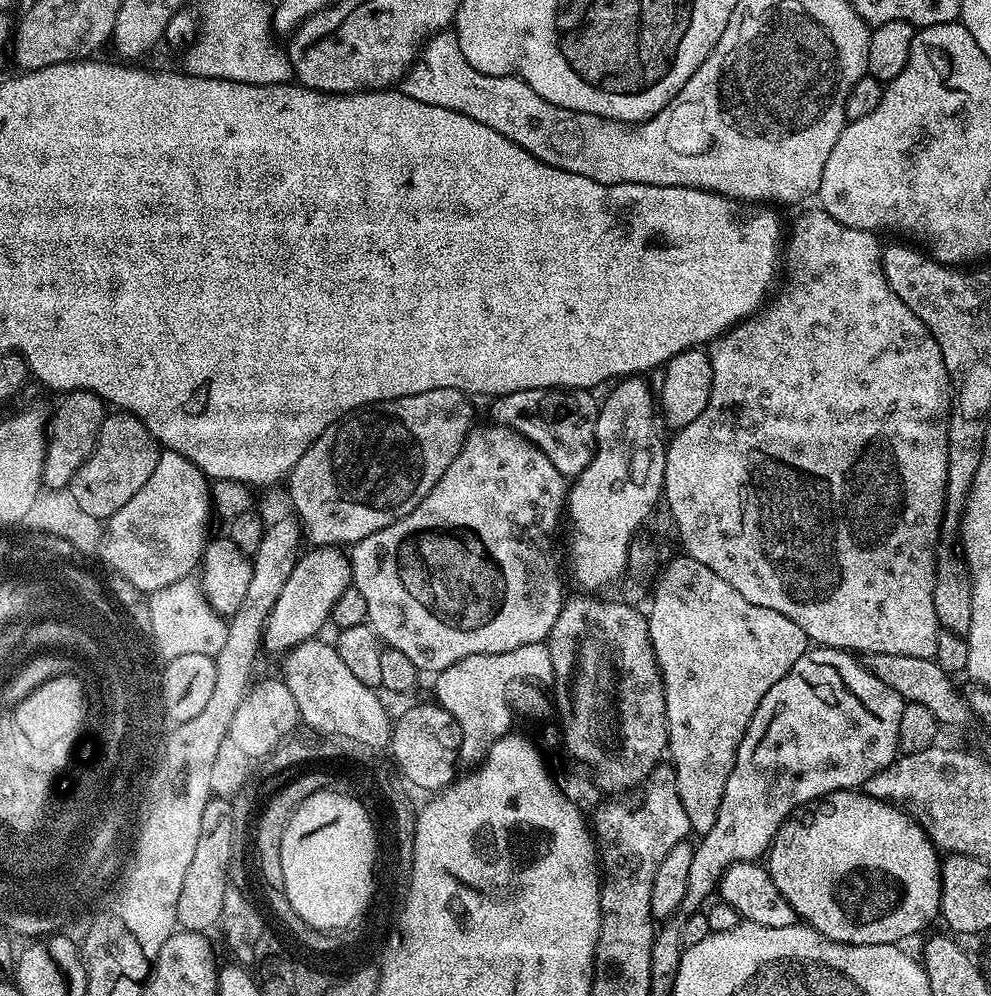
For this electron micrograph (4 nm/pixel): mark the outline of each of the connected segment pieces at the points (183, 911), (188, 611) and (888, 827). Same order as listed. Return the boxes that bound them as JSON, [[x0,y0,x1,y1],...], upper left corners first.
[[176,798,232,934],[148,578,228,661],[766,790,941,945]]

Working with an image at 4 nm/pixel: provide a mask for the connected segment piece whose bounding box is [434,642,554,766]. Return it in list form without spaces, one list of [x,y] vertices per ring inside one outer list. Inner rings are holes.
[[[547,643],[527,644],[514,650],[506,650],[502,654],[472,654],[454,662],[454,666],[446,666],[446,670],[435,673],[436,696],[435,703],[444,708],[458,722],[460,732],[464,735],[464,744],[460,748],[461,761],[468,766],[479,765],[495,744],[513,731],[514,713],[510,693],[515,685],[521,682],[531,682],[548,686],[554,680],[554,662],[550,662],[550,650]]]

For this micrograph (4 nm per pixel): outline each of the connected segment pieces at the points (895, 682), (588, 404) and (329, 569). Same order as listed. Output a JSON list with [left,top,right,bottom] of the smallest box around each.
[[863,653,974,728],[491,388,598,478],[262,546,353,654]]

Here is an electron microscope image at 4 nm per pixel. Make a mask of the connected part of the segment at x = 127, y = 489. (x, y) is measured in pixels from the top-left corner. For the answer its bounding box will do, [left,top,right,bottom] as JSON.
[76,415,162,517]

